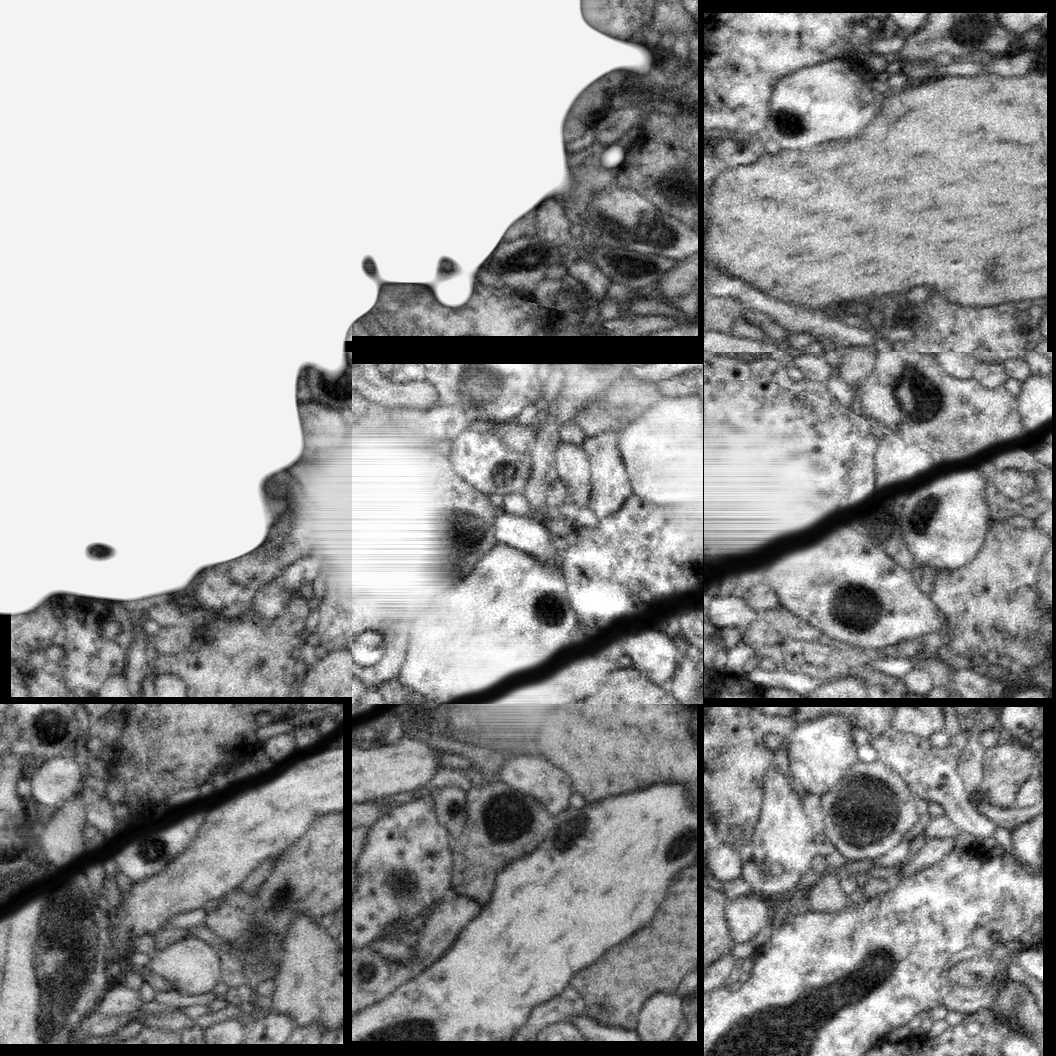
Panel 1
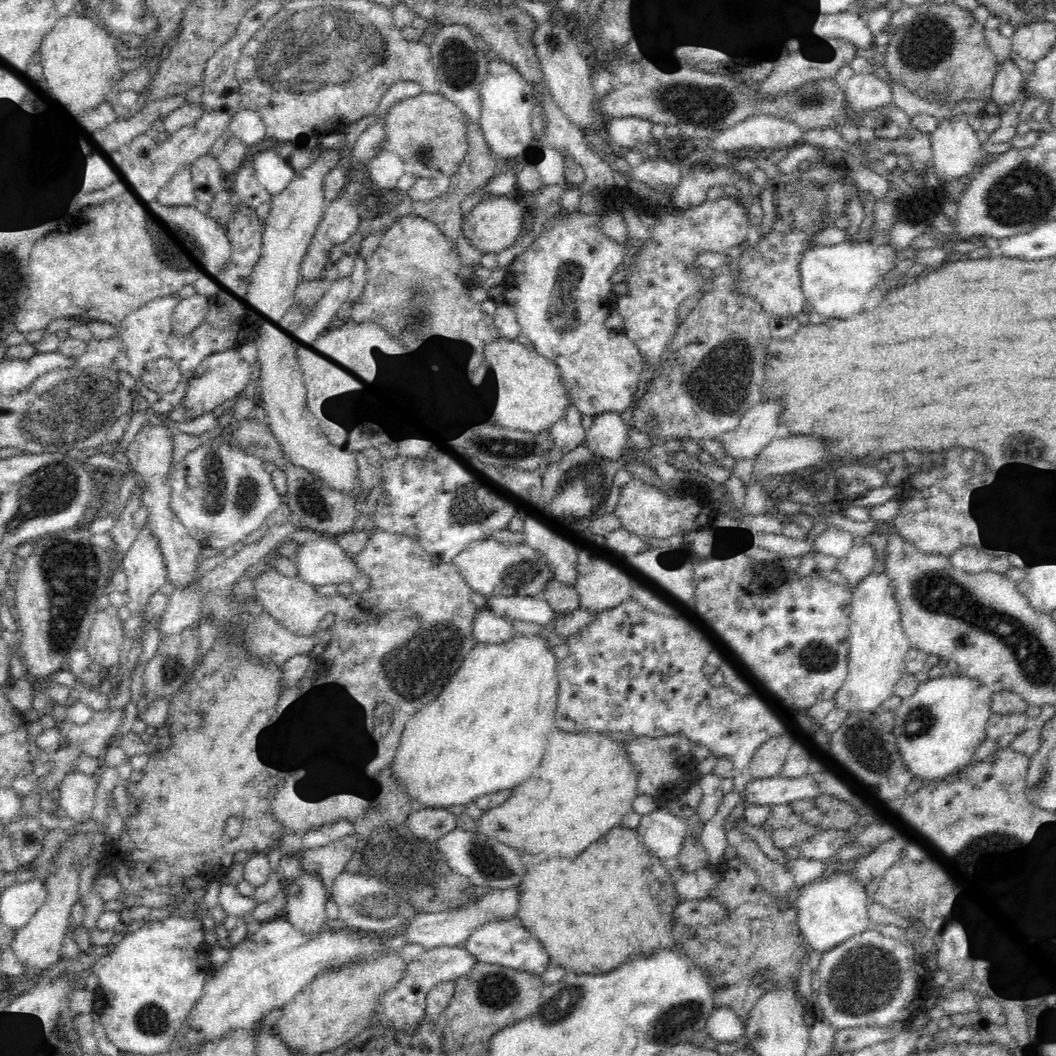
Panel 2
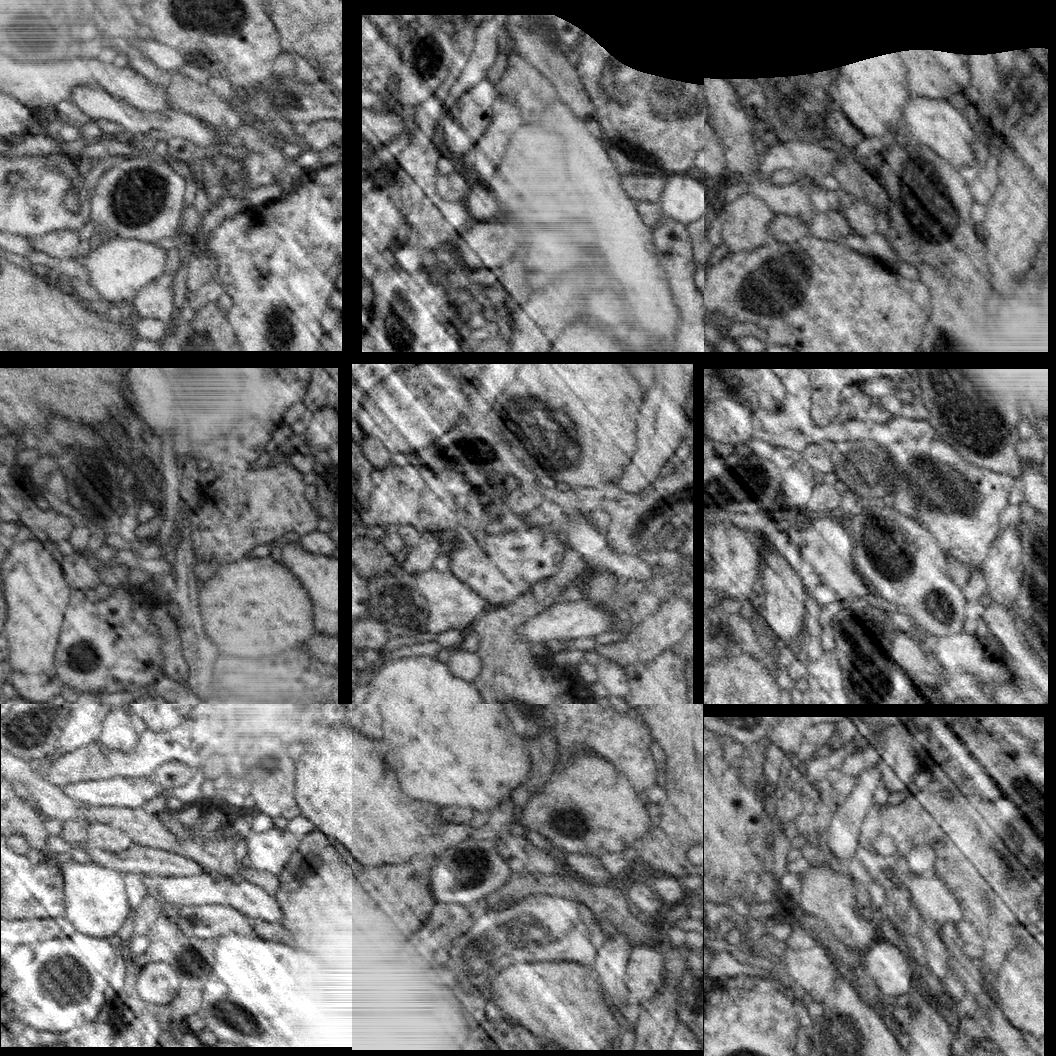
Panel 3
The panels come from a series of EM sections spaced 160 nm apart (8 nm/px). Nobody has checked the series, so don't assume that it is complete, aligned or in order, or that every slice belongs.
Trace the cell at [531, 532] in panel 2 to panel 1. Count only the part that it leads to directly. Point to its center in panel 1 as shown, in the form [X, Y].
[573, 467]

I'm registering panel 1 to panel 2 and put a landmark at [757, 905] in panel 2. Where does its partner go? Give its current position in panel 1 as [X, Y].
[749, 735]

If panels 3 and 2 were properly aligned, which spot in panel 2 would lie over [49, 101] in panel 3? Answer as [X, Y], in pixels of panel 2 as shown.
[904, 112]

